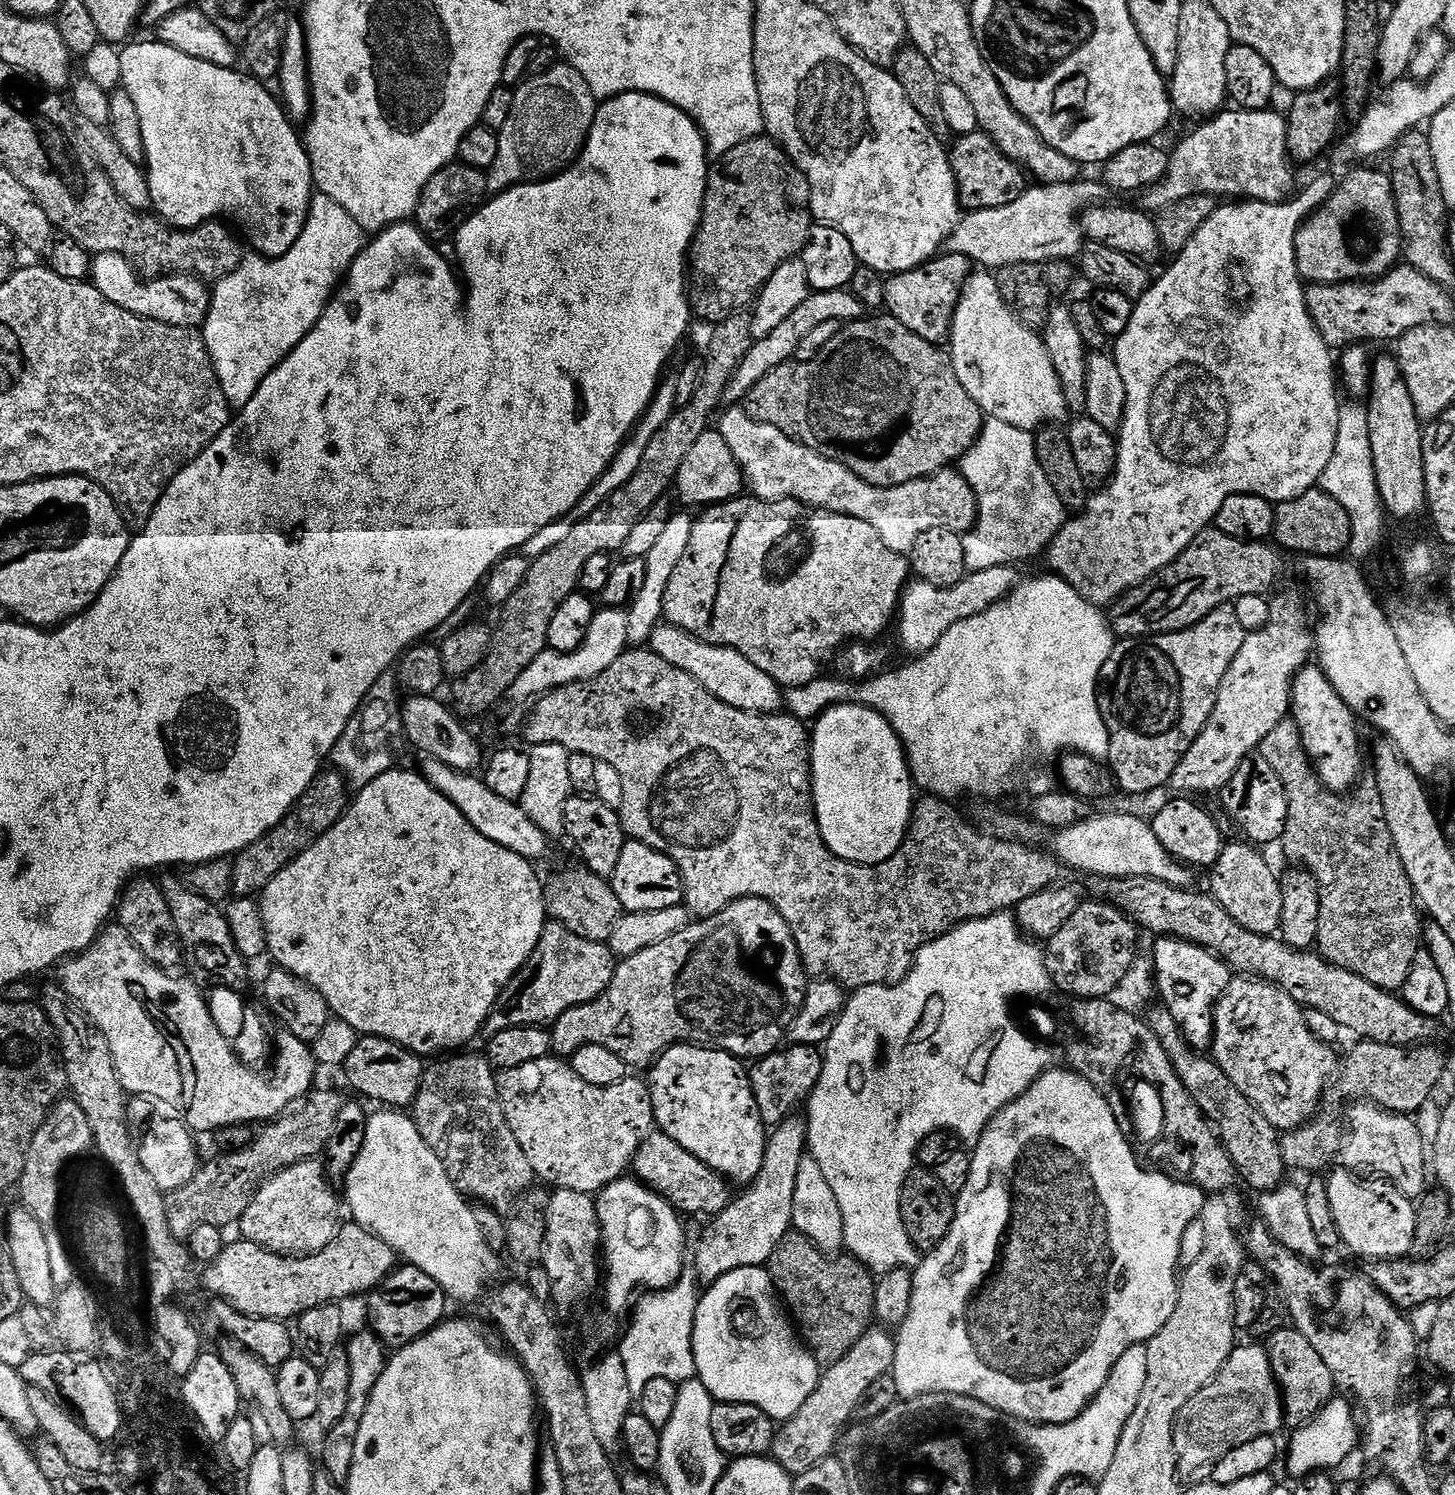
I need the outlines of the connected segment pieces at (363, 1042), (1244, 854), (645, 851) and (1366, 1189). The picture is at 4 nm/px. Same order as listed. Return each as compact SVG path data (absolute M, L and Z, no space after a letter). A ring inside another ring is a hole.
M361 1035L354 1054L350 1054L346 1065L348 1080L364 1096L372 1100L381 1100L384 1106L404 1106L400 1104L415 1105L416 1095L424 1085L426 1073L425 1061L409 1048L395 1044L381 1036Z
M1251 843L1232 844L1224 848L1215 867L1211 869L1211 895L1217 902L1238 922L1238 926L1246 926L1251 932L1276 934L1280 932L1280 923L1283 922L1283 886L1281 877L1276 876L1274 869L1268 865L1259 847ZM1260 851L1260 852L1259 852Z
M626 840L610 883L614 894L618 894L618 902L624 907L625 913L658 911L685 903L684 878L680 874L680 867L659 847L644 844L640 840Z
M1343 1166L1335 1167L1327 1179L1328 1197L1335 1214L1343 1245L1369 1260L1407 1257L1412 1250L1417 1228L1417 1205L1392 1179L1375 1177L1363 1180Z

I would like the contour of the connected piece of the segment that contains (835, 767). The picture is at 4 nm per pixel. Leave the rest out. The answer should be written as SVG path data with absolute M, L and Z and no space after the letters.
M838 704L815 721L810 751L816 821L828 848L851 864L889 860L907 840L918 804L912 769L891 722L873 708Z

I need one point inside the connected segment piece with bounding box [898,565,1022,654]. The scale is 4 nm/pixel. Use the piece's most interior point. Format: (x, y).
(927, 612)

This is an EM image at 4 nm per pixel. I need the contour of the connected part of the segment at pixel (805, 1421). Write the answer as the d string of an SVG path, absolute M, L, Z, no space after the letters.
M877 1326L870 1327L841 1360L823 1371L814 1394L802 1404L798 1414L783 1423L773 1444L773 1457L796 1476L829 1459L850 1418L859 1411L867 1390L880 1377L891 1373L895 1361L895 1337Z

